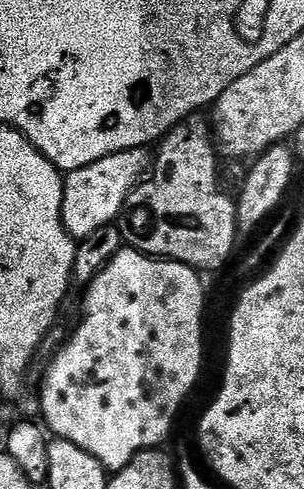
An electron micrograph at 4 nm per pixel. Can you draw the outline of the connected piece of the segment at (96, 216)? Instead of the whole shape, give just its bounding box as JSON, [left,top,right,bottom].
[61,148,150,240]

